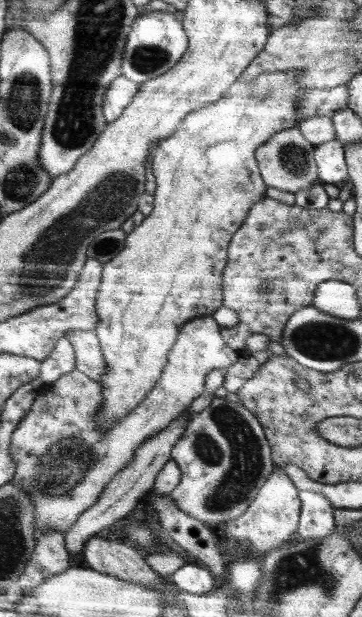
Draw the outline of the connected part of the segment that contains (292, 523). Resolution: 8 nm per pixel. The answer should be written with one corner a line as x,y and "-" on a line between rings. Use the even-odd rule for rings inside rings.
275,465
267,481
260,487
255,500
245,510
244,515
236,520
227,521
216,528
226,539
248,542
256,555
266,554
268,550
284,547
294,542
292,534
299,528
299,518
302,515
302,500
299,488
288,478
287,472

